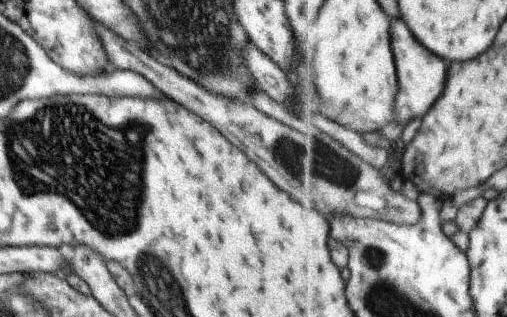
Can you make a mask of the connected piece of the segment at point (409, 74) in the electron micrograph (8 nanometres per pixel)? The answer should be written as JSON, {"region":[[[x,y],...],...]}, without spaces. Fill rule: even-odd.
{"region":[[[402,18],[392,20],[392,44],[396,46],[396,58],[400,58],[400,80],[402,80],[398,120],[408,124],[414,118],[426,116],[428,110],[436,104],[436,100],[444,94],[448,70],[446,62],[440,56],[432,54],[422,42],[418,42],[418,38],[412,34],[410,26]]]}

